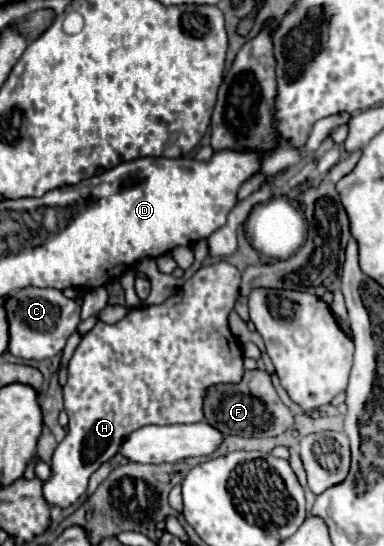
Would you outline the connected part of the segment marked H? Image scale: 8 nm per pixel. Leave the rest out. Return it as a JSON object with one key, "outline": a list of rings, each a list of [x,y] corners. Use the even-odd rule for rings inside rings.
{"outline":[[[203,264],[183,286],[163,304],[133,308],[117,324],[97,322],[75,348],[69,364],[69,378],[63,388],[69,432],[57,446],[51,462],[53,476],[45,482],[43,494],[49,504],[67,508],[85,494],[89,476],[113,456],[119,454],[125,438],[147,424],[183,424],[203,420],[205,392],[213,384],[237,384],[243,378],[241,342],[231,334],[227,316],[239,296],[241,272],[227,264]]]}

